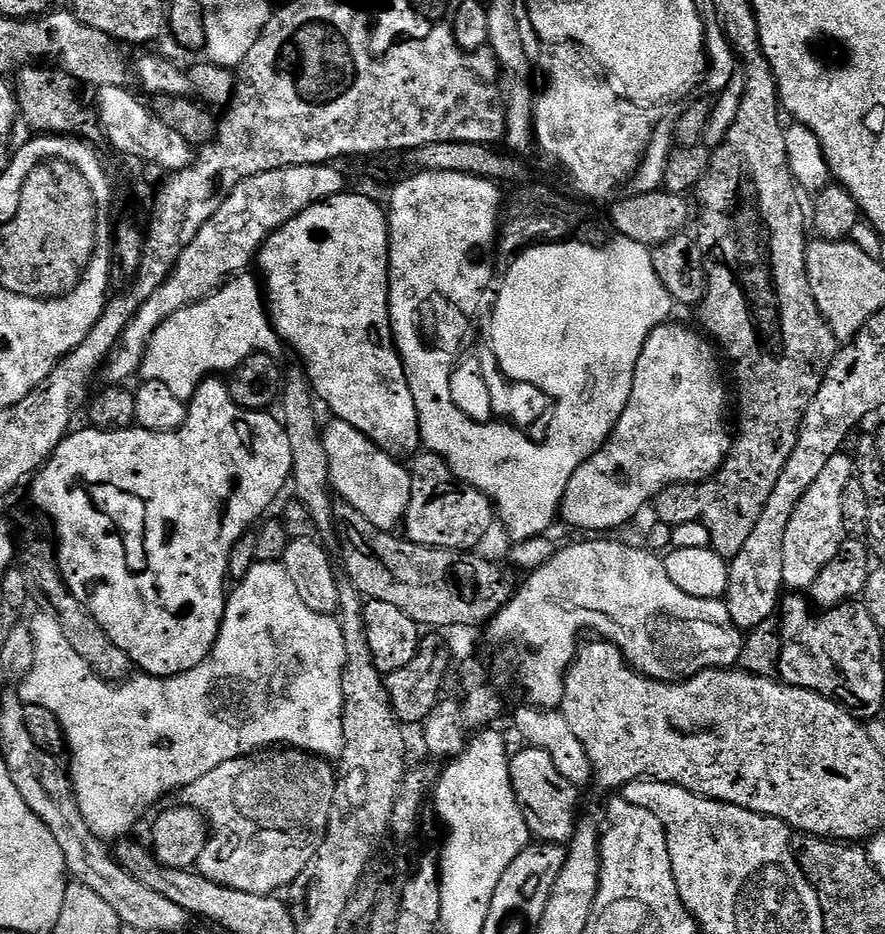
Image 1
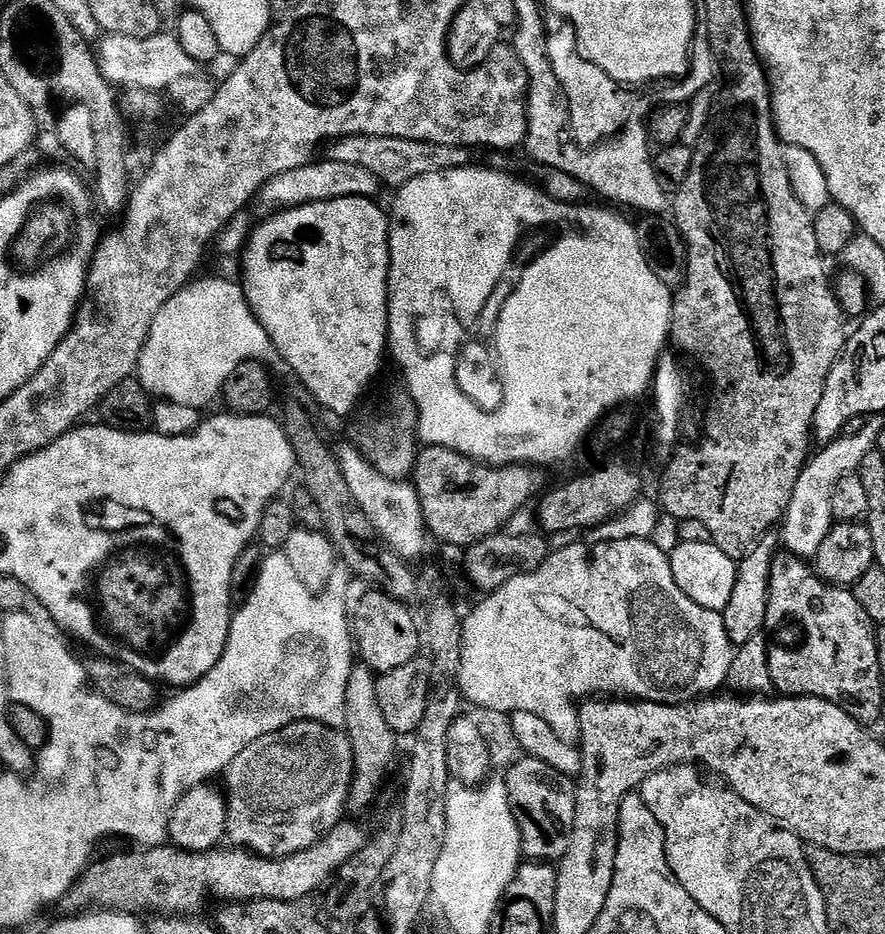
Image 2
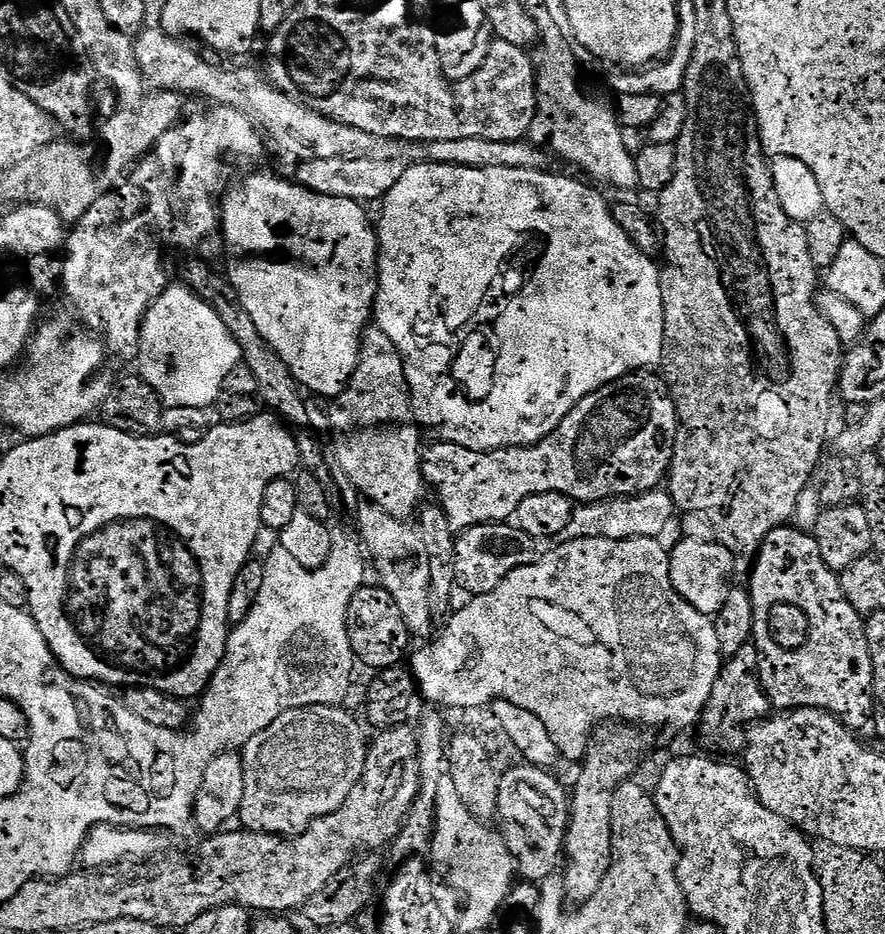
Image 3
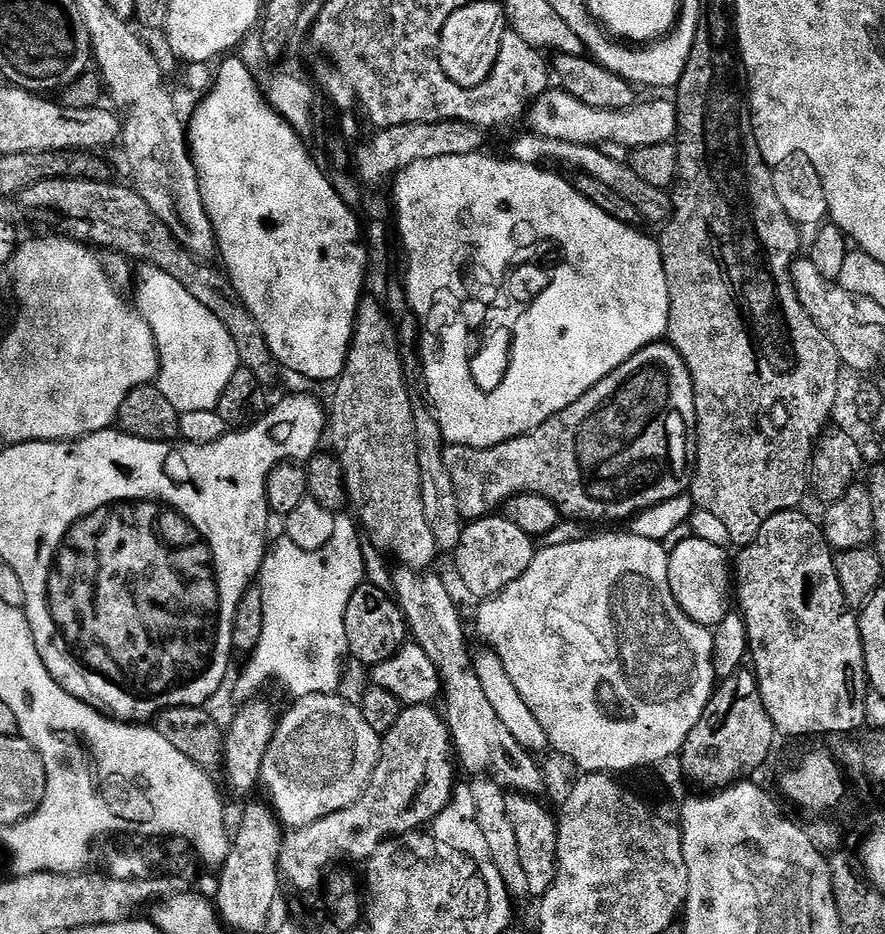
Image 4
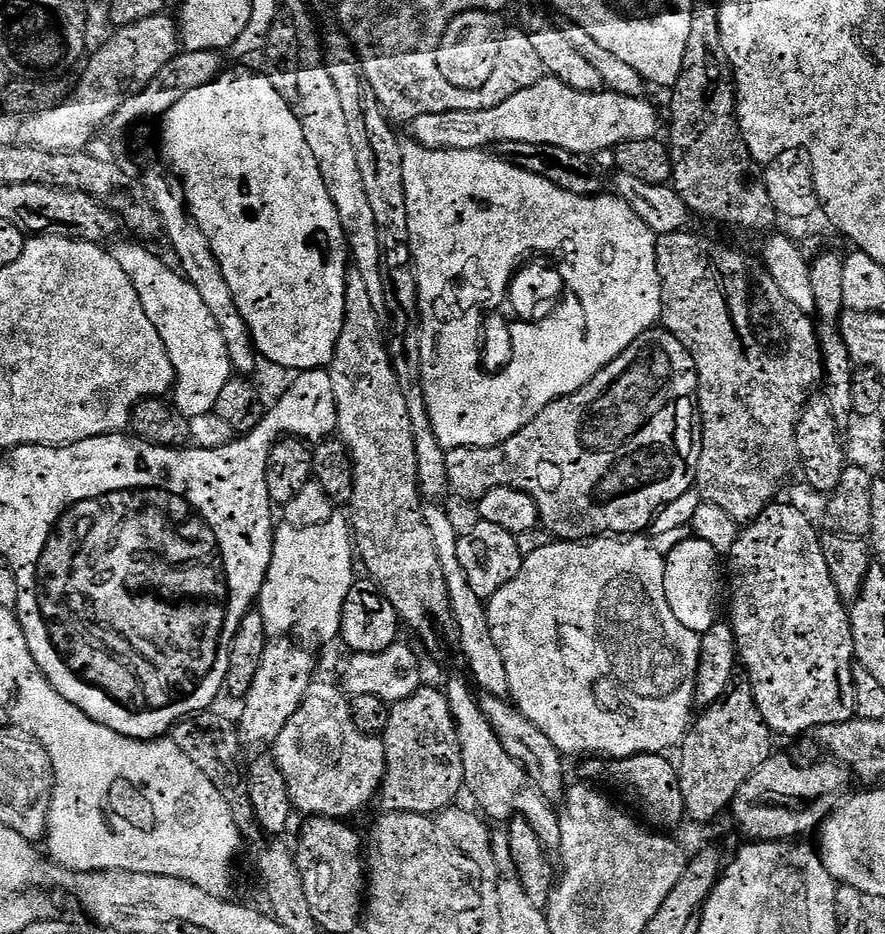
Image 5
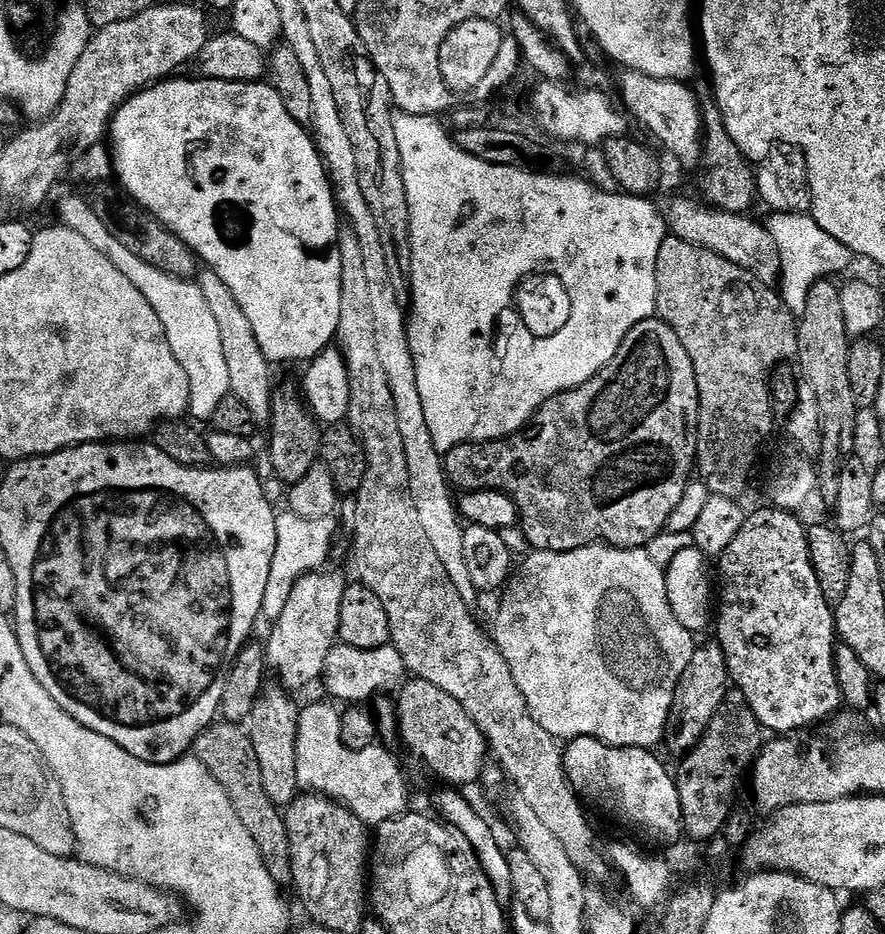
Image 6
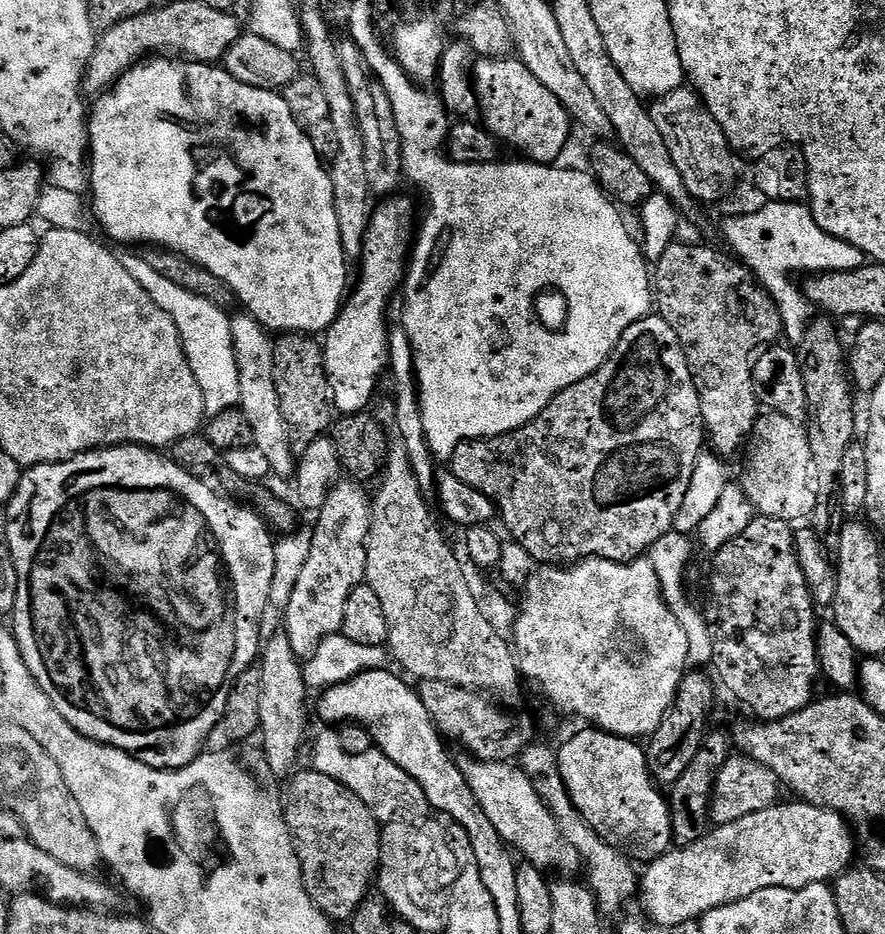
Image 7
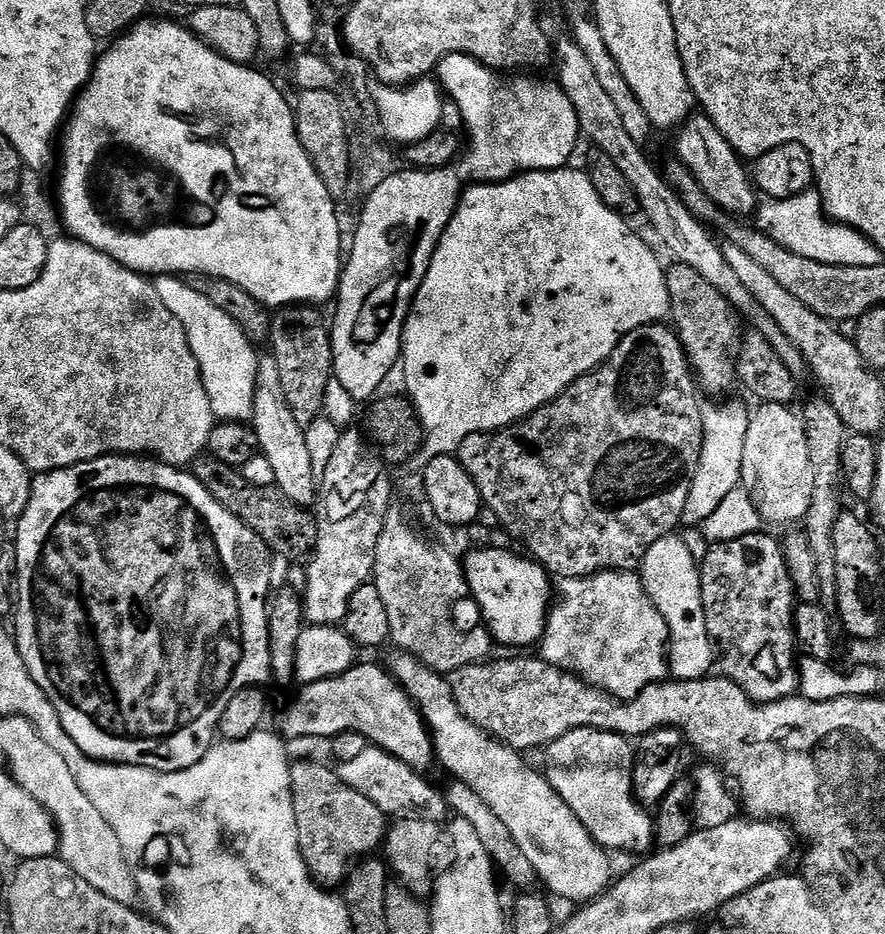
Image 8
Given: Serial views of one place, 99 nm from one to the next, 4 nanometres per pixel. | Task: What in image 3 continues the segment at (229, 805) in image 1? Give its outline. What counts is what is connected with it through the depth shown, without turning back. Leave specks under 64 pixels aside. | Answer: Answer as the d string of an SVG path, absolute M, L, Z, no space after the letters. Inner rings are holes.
M319 704L309 708L286 710L250 742L244 745L242 757L245 772L245 789L238 820L250 832L268 832L271 836L296 836L305 832L318 818L338 810L346 802L350 790L362 778L366 766L369 741L364 740L360 724L347 712L347 707Z

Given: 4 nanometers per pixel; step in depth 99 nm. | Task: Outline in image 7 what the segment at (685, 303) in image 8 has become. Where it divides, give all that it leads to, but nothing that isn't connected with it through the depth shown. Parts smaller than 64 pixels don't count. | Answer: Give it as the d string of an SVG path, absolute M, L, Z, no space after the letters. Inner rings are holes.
M672 244L661 254L660 261L654 264L655 307L660 317L670 322L674 334L678 334L678 342L686 354L686 362L700 395L704 431L710 437L710 444L717 448L713 449L720 454L739 453L742 445L752 435L752 428L762 412L752 381L754 357L761 350L775 345L779 341L776 339L780 332L785 331L780 311L771 296L760 287L756 277L739 260L727 251L724 252L699 248L696 244Z

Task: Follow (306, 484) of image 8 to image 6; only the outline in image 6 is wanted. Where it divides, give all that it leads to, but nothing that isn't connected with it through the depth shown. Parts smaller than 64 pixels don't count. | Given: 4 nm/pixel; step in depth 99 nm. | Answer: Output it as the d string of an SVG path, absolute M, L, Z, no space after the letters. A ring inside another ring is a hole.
M209 267L199 273L198 283L202 298L206 298L206 306L210 306L218 321L218 334L222 334L222 354L230 369L231 395L237 396L246 406L246 410L254 414L257 425L267 425L272 418L273 365L266 354L262 354L262 346L258 346L258 338L254 335L254 326L250 326L250 321L246 319L242 306L238 306L238 298L234 298L230 286L226 286L226 282L222 282L222 278L218 278L218 274L214 274L214 270Z

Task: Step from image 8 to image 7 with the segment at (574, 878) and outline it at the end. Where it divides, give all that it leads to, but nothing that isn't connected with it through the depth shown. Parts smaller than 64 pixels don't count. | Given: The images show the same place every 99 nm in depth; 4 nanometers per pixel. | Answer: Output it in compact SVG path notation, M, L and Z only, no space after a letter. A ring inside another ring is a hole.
M467 759L459 761L462 774L466 778L466 782L470 782L470 790L474 790L474 798L478 798L478 806L482 806L482 810L486 810L486 818L490 818L490 822L494 822L494 830L498 830L498 834L508 843L509 848L515 850L521 857L524 855L523 859L527 863L534 864L541 870L556 867L560 874L572 874L575 868L581 867L580 855L564 841L564 836L558 830L558 822L552 817L550 810L534 790L528 775L521 772L519 767L512 762Z

